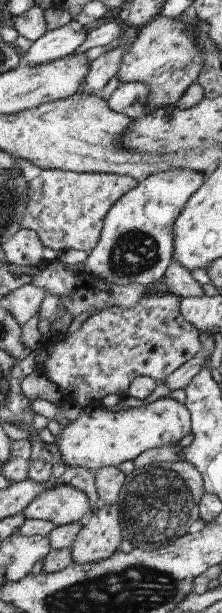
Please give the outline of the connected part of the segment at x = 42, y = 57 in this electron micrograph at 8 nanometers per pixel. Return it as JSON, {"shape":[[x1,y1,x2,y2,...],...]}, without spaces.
{"shape":[[71,21,61,28,45,32,33,42,27,52,21,53,21,61,29,66,39,66,70,56,83,44,89,29,78,21]]}

